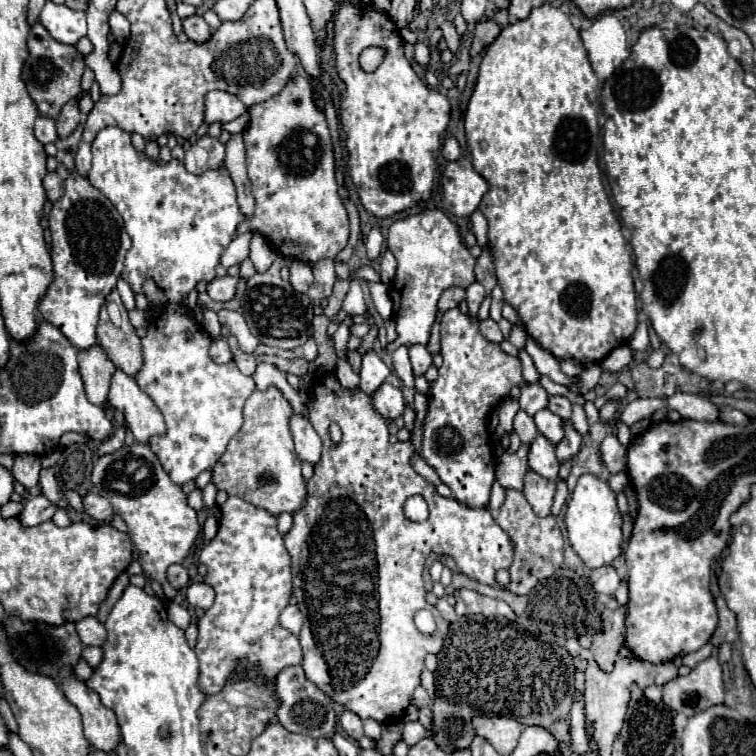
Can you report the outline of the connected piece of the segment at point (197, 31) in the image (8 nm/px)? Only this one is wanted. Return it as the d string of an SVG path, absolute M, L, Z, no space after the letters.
M194 13L190 17L184 17L182 19L182 27L184 27L184 33L188 35L188 39L198 41L198 43L208 41L210 35L212 35L212 29L204 23L204 19L202 19L200 13Z

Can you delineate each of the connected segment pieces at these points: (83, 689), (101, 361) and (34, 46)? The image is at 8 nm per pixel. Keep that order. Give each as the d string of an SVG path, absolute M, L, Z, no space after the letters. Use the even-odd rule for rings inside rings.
M64 671L64 683L60 687L66 699L78 707L88 743L104 753L116 751L122 737L114 711L106 709L100 703L98 695L94 691L88 691L88 687L82 681L76 681L72 671Z
M94 343L88 349L80 349L78 363L80 363L80 373L84 379L88 399L96 405L102 405L108 397L108 389L110 389L110 381L114 377L116 365L110 361L110 357L106 355L100 343Z
M34 23L30 27L30 35L28 35L28 59L26 59L24 69L22 69L22 81L26 83L28 95L36 103L40 115L56 119L60 115L62 107L68 101L78 99L78 95L82 93L82 89L80 89L82 73L84 73L84 55L80 55L76 51L76 47L56 43L48 35L48 31L42 25L38 25L38 23Z

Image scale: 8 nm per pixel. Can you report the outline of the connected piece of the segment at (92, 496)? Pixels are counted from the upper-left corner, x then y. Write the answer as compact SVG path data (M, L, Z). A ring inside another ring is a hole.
M88 493L82 501L84 501L86 513L88 513L92 519L96 519L98 523L112 523L114 509L112 509L112 505L108 503L108 499L104 499L102 495L96 495L96 493Z

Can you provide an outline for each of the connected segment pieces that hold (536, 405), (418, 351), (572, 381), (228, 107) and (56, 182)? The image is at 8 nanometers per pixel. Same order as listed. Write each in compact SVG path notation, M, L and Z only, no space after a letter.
M522 383L518 403L522 411L526 411L528 415L536 415L538 411L546 409L548 393L540 383Z
M424 345L408 347L408 355L410 355L410 363L412 363L412 369L414 369L414 375L424 375L426 369L432 365L432 355L426 351Z
M530 335L526 337L526 351L528 351L528 355L534 359L534 365L536 365L538 373L548 375L552 381L562 383L562 385L566 385L566 387L574 387L574 385L580 383L578 377L568 377L566 373L562 373L560 361L558 361L552 353L544 351Z
M210 91L206 95L206 111L204 111L206 125L212 125L216 121L228 123L240 117L242 113L246 113L246 107L234 95L228 95L226 91Z
M48 173L44 177L44 189L46 189L48 201L54 203L64 195L64 179L58 173Z

